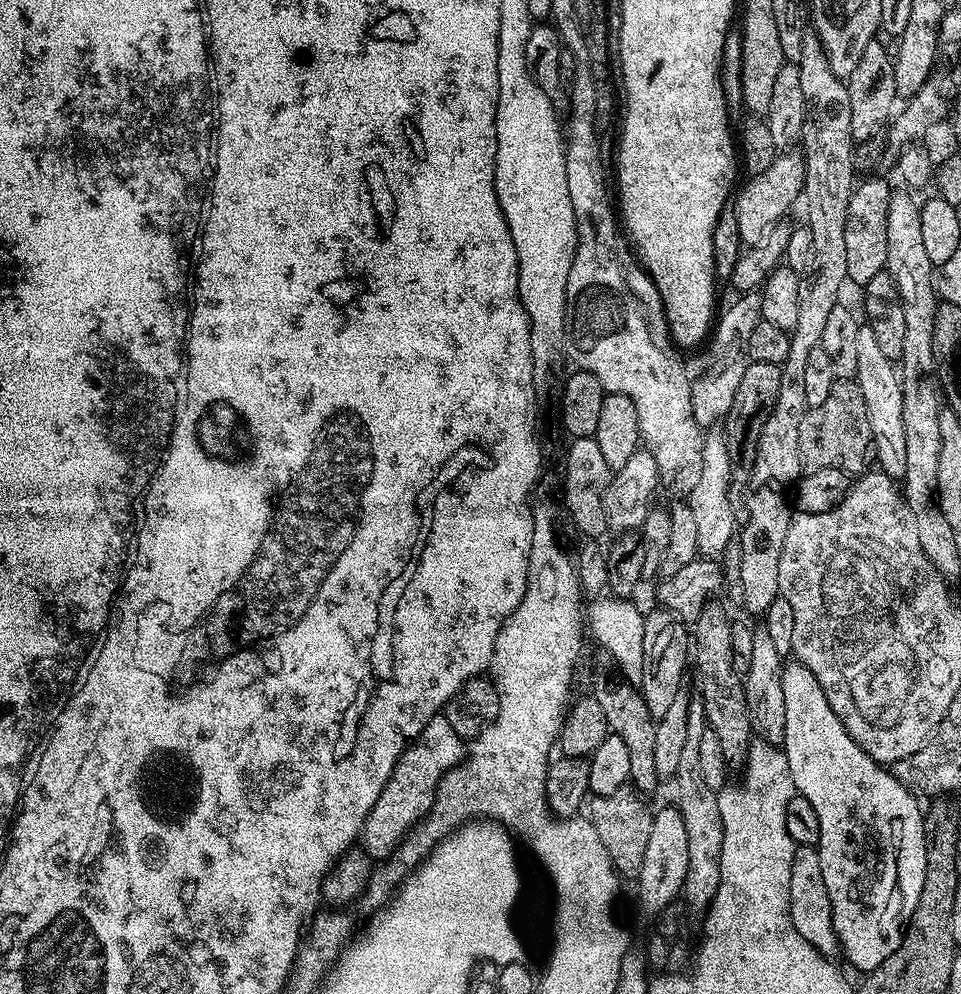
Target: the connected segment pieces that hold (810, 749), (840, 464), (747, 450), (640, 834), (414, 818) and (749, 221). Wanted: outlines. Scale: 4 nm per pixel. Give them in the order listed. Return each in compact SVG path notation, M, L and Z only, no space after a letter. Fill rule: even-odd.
M799 662L791 663L785 663L781 670L783 699L786 701L785 736L782 747L786 754L786 762L790 762L790 778L794 778L794 786L798 795L810 802L818 816L818 826L821 827L818 845L820 877L822 882L826 882L826 894L830 894L830 923L836 931L839 951L841 953L844 951L845 958L860 971L860 974L867 974L873 972L878 966L882 966L882 962L886 962L886 958L890 958L890 954L898 950L906 931L906 925L918 906L918 898L922 894L922 882L926 882L928 839L924 836L924 812L918 797L910 790L906 790L906 786L902 786L902 782L898 782L898 778L885 765L870 758L870 754L866 754L866 750L862 750L862 746L858 746L854 738L850 738L838 714L830 710L830 702L826 702L826 694L822 694L822 686L818 686L818 678L814 678L814 674L810 674L810 670L806 670L806 666L802 666Z
M852 380L837 382L830 390L830 395L822 401L822 406L814 406L805 412L802 426L798 430L798 442L800 458L805 465L812 468L833 468L849 474L863 473L869 467L868 459L873 459L874 451L865 399L862 398L859 386Z
M752 362L743 369L733 405L722 420L722 431L726 438L726 446L730 450L730 470L732 485L730 486L730 506L738 514L745 511L744 497L748 479L754 466L758 438L762 434L762 426L766 426L766 418L770 418L770 410L774 410L774 402L778 402L778 386L782 386L781 365L770 362Z
M631 786L614 790L614 794L592 796L586 804L587 819L598 832L598 838L606 848L606 854L621 877L635 878L642 870L642 858L646 855L646 842L650 839L653 809L644 805L645 797Z
M443 714L430 718L430 722L426 722L424 729L398 758L386 786L382 786L382 794L378 794L378 802L370 806L370 814L366 814L364 829L360 832L360 839L367 841L363 849L374 850L374 855L384 861L389 859L392 851L404 841L408 831L434 806L434 798L442 778L465 755L465 737L460 736L454 726L450 726Z
M781 151L774 162L762 170L762 174L751 177L747 181L749 184L735 193L736 232L740 235L741 245L759 246L765 234L787 217L784 215L791 210L792 203L801 199L804 191L804 157L799 151L794 151Z

